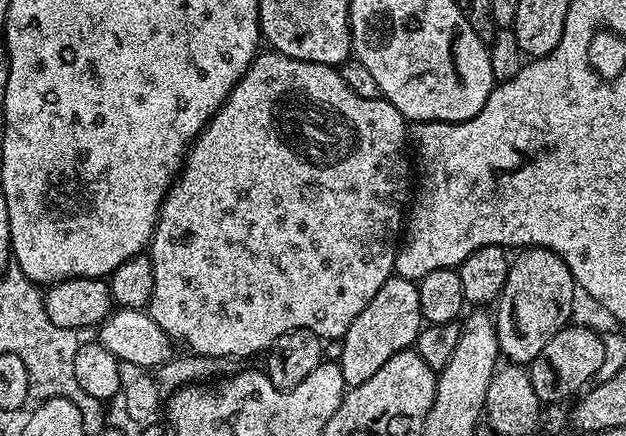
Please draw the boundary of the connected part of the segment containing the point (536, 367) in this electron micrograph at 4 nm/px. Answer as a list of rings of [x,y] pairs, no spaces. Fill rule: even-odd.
[[[565,326],[561,332],[554,334],[554,338],[546,342],[542,354],[538,354],[538,358],[534,358],[530,365],[534,394],[539,398],[541,405],[571,401],[585,385],[596,380],[598,368],[604,363],[601,333],[591,332],[588,328],[572,327]],[[587,380],[590,381],[587,382]]]

